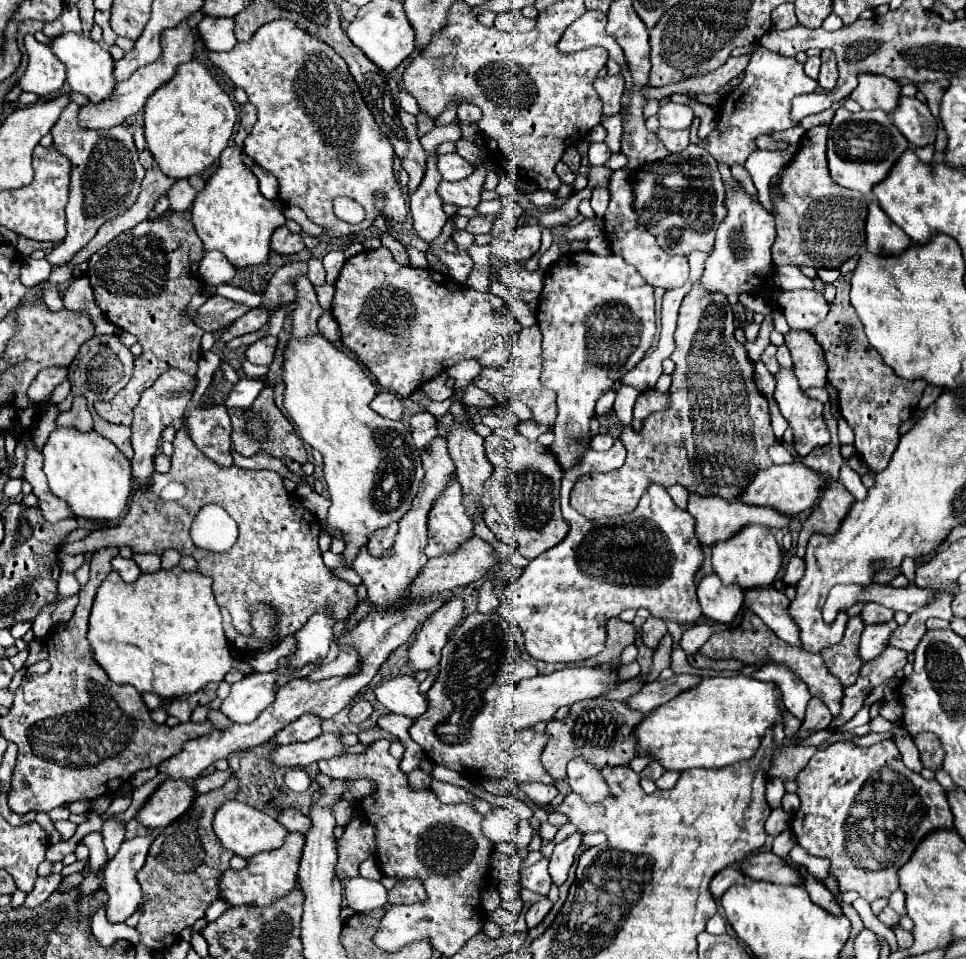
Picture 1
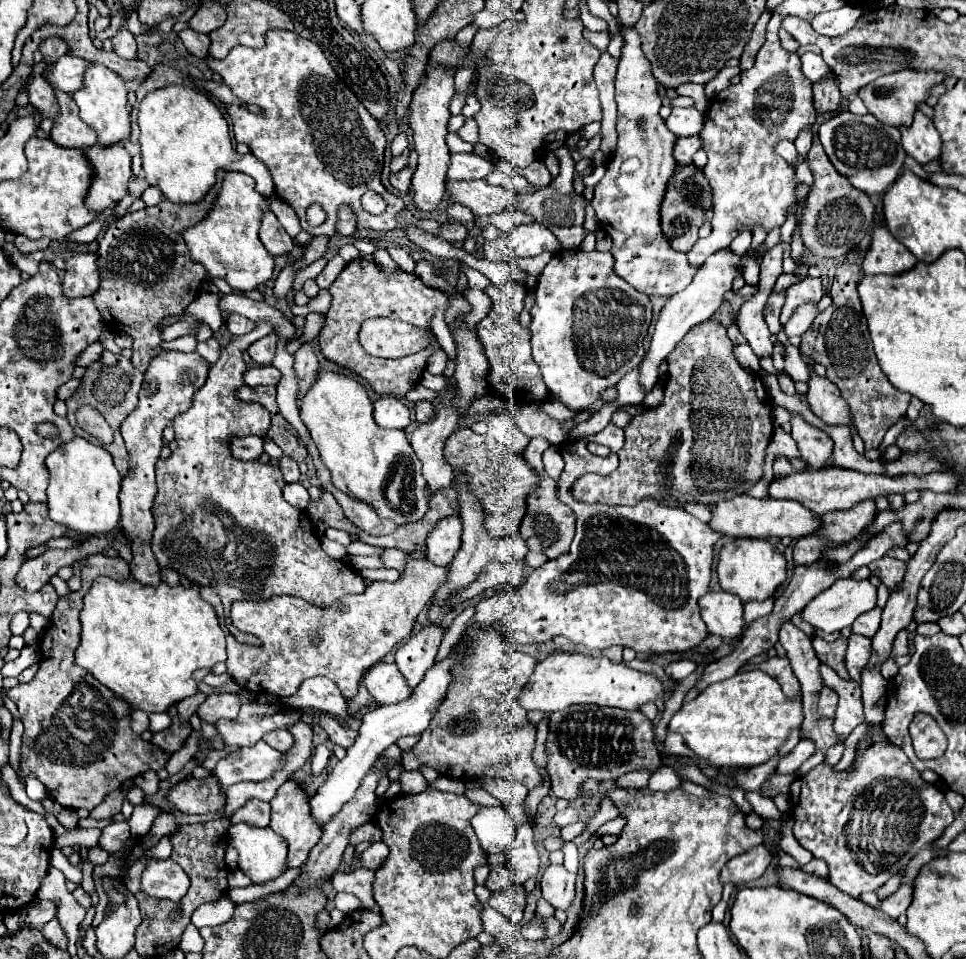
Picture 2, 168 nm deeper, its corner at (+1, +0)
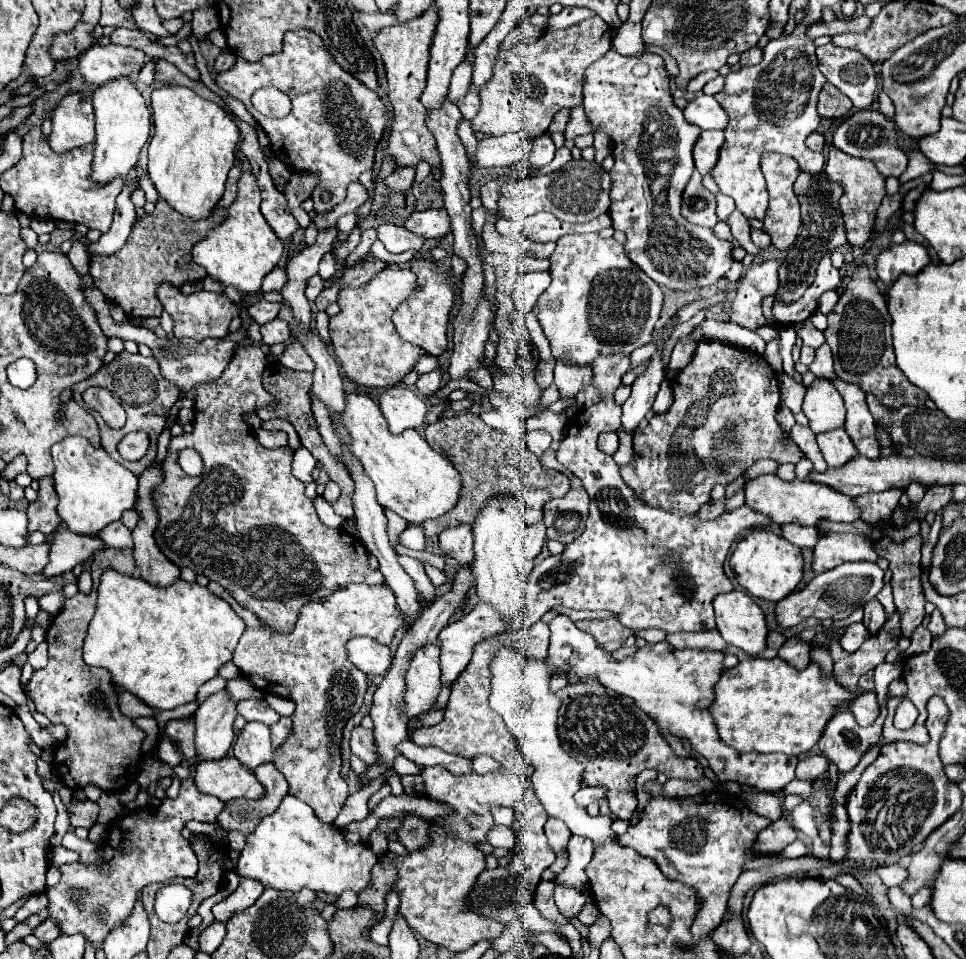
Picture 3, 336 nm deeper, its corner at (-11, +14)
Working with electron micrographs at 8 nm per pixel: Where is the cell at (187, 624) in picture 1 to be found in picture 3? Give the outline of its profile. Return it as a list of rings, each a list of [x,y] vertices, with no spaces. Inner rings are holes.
[[[105,572],[99,584],[97,612],[85,638],[83,660],[87,666],[107,668],[113,684],[125,688],[153,710],[173,710],[181,704],[193,702],[197,690],[217,676],[217,670],[231,660],[245,628],[245,622],[225,600],[207,592],[207,588],[197,582],[177,580],[169,588],[155,588],[137,576]]]

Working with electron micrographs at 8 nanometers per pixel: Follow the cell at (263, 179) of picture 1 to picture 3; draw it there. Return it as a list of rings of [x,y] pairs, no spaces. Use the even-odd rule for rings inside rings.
[[[163,86],[151,96],[155,134],[149,140],[149,178],[175,212],[193,220],[211,216],[225,190],[227,172],[235,164],[239,130],[215,102],[207,102],[189,88]]]

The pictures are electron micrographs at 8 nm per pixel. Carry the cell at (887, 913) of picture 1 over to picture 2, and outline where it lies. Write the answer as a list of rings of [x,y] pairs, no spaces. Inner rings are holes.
[[[911,884],[901,886],[893,896],[889,896],[889,898],[885,898],[885,900],[881,902],[881,910],[883,910],[887,916],[891,916],[891,918],[897,920],[897,916],[905,914],[905,910],[909,908],[911,898],[913,898],[913,888],[911,888]]]

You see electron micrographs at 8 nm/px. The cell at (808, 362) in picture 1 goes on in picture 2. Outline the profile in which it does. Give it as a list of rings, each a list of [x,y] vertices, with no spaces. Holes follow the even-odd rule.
[[[807,364],[811,370],[811,376],[807,380],[809,390],[807,390],[807,400],[815,416],[819,416],[827,424],[845,424],[853,428],[851,414],[847,410],[847,404],[839,398],[839,390],[835,384],[827,382],[827,378],[821,378],[815,374],[813,366]]]

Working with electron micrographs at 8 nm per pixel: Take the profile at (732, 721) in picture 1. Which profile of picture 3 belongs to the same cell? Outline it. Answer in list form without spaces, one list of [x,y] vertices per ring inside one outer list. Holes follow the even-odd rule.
[[[779,656],[773,660],[751,658],[723,672],[721,680],[715,686],[715,704],[711,706],[711,716],[717,724],[721,740],[739,752],[783,752],[787,756],[799,756],[809,752],[819,742],[829,720],[835,716],[835,710],[849,708],[855,698],[857,692],[851,692],[845,686],[841,686],[831,672],[823,674],[819,670],[819,664],[815,664],[813,660],[807,668],[797,670]]]

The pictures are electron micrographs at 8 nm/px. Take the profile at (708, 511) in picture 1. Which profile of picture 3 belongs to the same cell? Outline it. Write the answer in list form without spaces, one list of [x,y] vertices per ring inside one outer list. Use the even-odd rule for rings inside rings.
[[[763,474],[747,482],[745,486],[745,498],[747,504],[755,510],[761,510],[763,514],[771,516],[775,524],[787,524],[795,522],[801,526],[817,526],[821,520],[831,520],[831,522],[855,522],[861,516],[859,506],[853,502],[853,498],[833,490],[827,484],[819,484],[813,480],[791,480],[785,482],[775,474]]]

